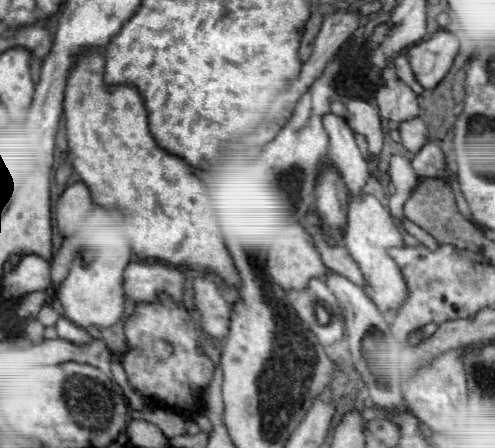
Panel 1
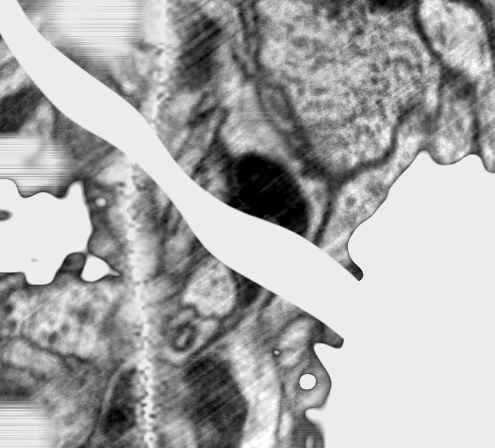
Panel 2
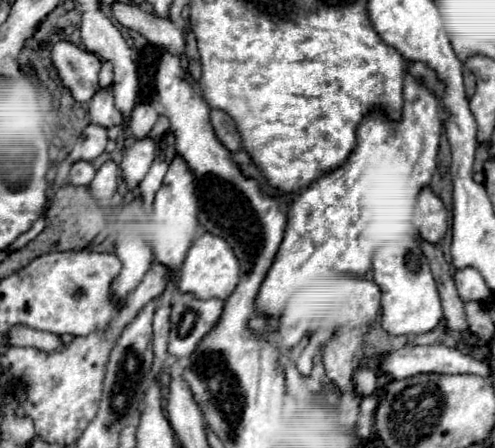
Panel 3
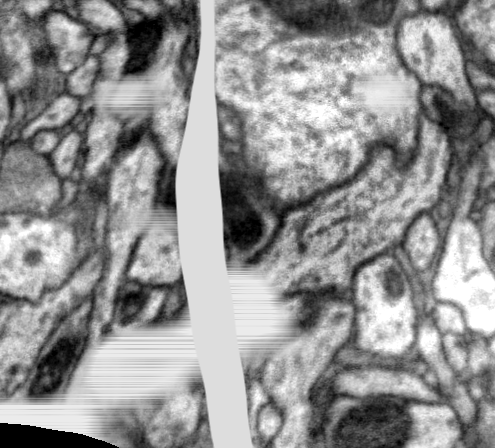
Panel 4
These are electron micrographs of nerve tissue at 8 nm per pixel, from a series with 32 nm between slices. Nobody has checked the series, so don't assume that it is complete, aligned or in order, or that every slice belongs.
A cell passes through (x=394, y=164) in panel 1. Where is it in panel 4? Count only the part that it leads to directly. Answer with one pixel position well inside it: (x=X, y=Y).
(x=65, y=158)

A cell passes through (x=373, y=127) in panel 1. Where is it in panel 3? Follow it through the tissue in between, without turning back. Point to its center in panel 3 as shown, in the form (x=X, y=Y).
(x=145, y=116)

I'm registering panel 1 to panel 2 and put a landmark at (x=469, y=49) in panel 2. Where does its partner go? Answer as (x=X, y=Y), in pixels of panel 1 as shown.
(x=80, y=25)

